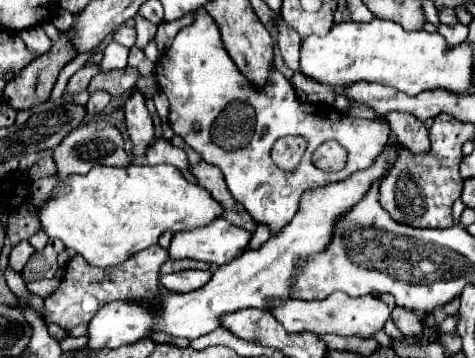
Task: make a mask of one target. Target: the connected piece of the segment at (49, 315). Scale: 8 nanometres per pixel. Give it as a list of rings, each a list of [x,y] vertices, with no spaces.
[[[152,245],[150,249],[144,249],[142,253],[130,257],[126,265],[116,265],[114,269],[98,269],[86,265],[82,261],[82,255],[74,255],[66,263],[66,273],[60,281],[60,287],[44,299],[44,321],[56,323],[62,329],[70,329],[82,323],[90,323],[94,313],[114,301],[114,299],[150,299],[160,293],[158,289],[158,277],[162,263],[168,261],[168,251],[164,251],[160,245]]]

